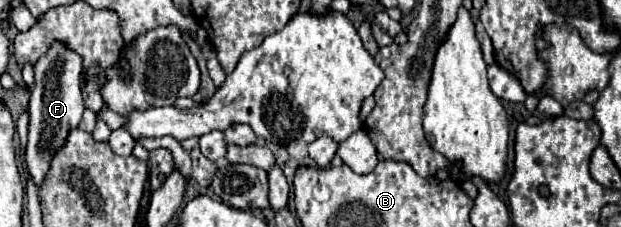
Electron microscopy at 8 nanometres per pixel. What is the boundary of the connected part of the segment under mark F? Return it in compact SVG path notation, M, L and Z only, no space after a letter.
M53 42L35 64L35 86L31 88L29 102L29 144L25 160L37 186L43 182L51 154L55 154L63 146L63 140L67 138L69 130L77 128L81 122L81 114L85 110L79 90L81 68L83 58L77 52L69 50L63 42Z

